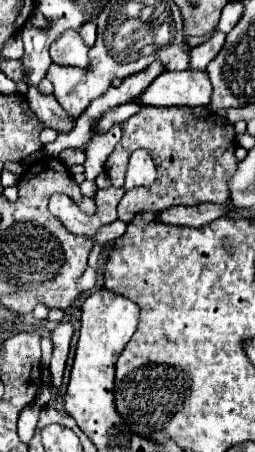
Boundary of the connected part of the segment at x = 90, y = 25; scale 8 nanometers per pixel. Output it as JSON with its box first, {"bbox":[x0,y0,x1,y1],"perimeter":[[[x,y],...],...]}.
{"bbox":[80,20,97,47],"perimeter":[[[95,20],[88,21],[84,27],[80,27],[80,37],[84,39],[86,47],[92,47],[97,38],[97,24]]]}

